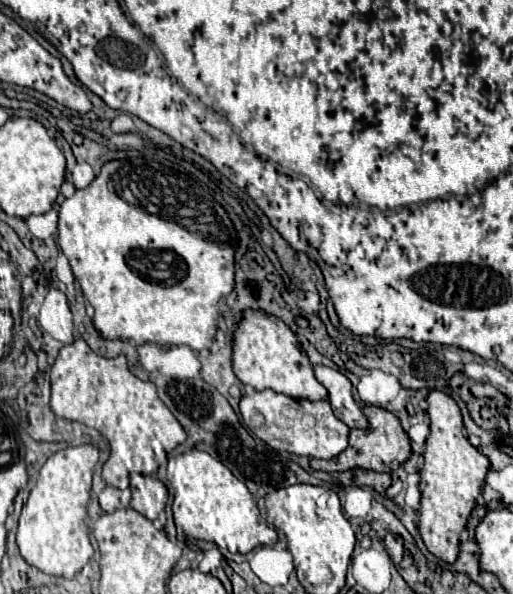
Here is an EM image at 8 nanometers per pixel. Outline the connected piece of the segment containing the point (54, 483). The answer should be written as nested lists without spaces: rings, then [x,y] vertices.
[[[78,445],[56,451],[40,469],[36,487],[22,507],[16,541],[28,565],[56,577],[74,577],[92,557],[86,505],[92,491],[92,469],[99,459],[98,447]]]

